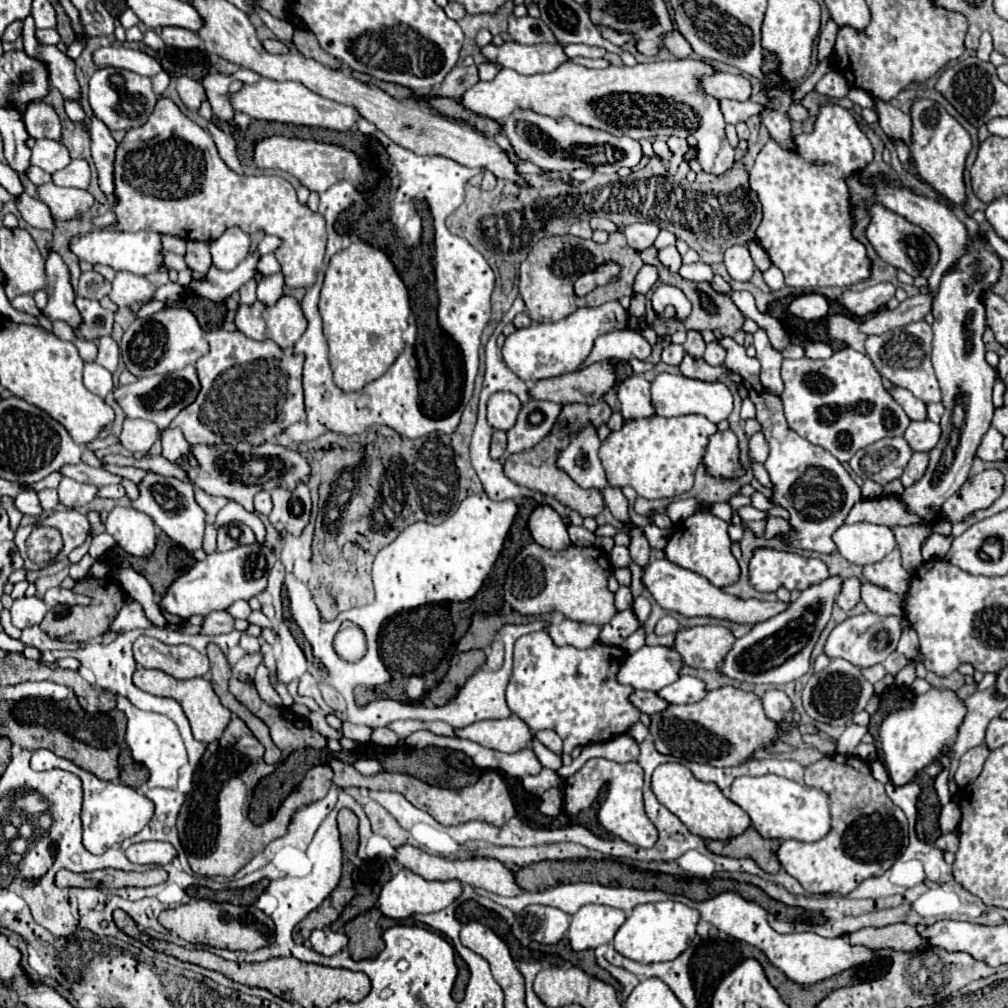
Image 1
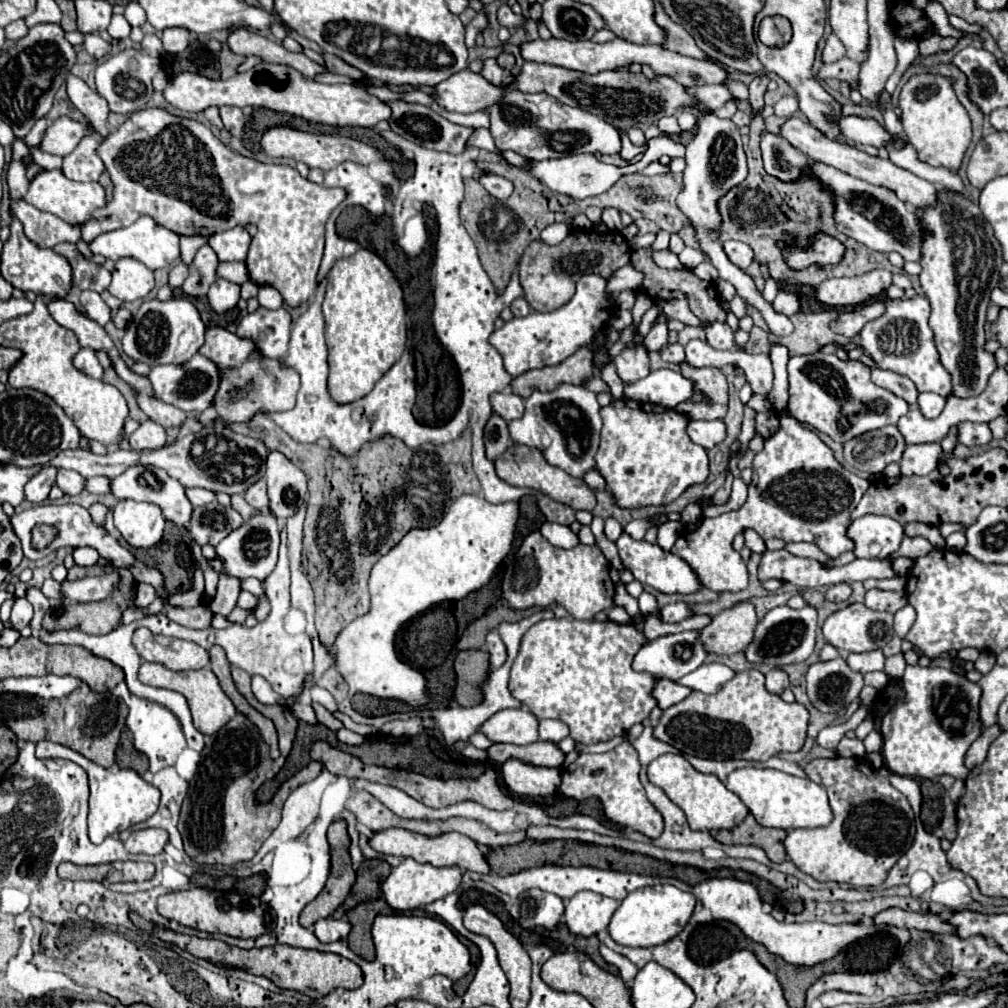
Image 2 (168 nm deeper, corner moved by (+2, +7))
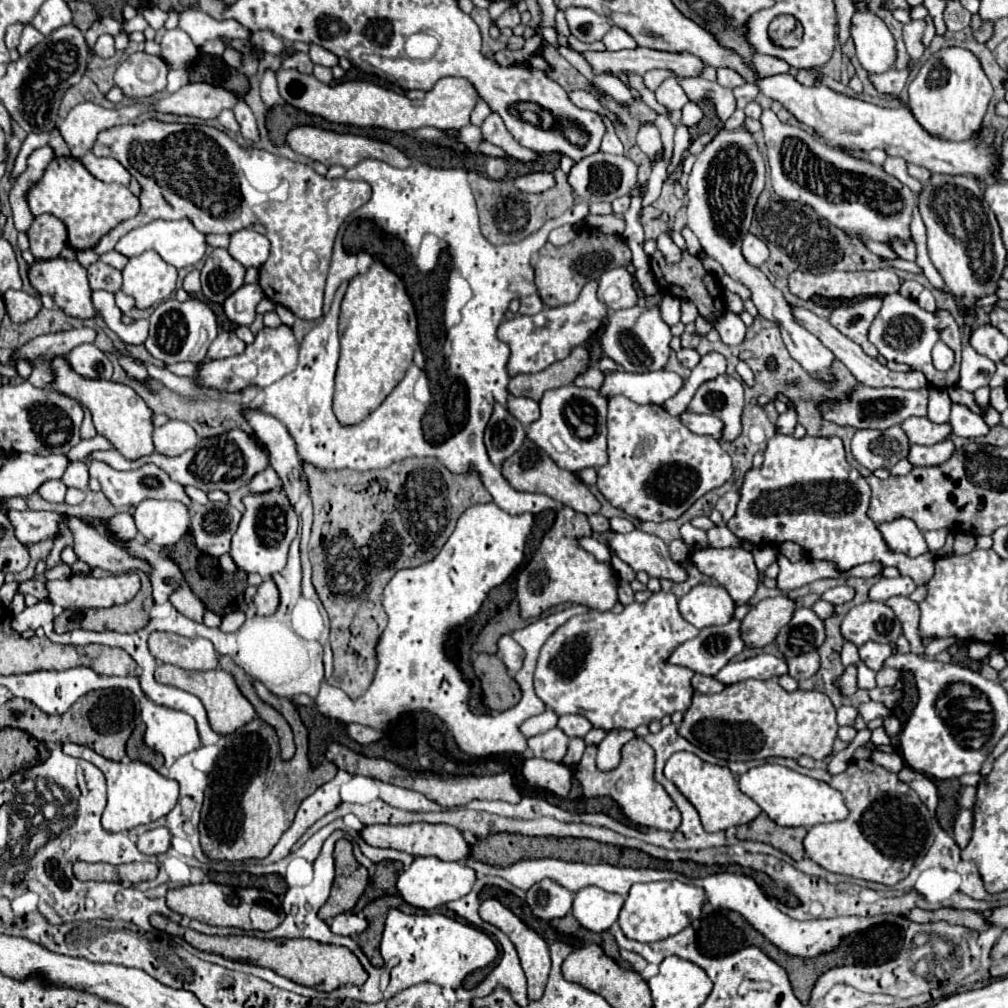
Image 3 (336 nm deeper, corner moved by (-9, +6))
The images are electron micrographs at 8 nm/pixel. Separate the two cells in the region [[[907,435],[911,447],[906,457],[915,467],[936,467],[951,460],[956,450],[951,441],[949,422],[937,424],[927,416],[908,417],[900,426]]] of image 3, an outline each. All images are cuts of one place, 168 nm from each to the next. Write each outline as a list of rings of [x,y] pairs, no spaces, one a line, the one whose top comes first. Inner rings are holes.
[[[927,416],[908,417],[900,426],[907,435],[911,444],[934,445],[945,441],[952,435],[952,427],[949,422],[937,424]]]
[[[947,438],[934,445],[911,444],[909,455],[906,458],[915,467],[936,467],[951,460],[955,450],[955,444],[951,438]]]

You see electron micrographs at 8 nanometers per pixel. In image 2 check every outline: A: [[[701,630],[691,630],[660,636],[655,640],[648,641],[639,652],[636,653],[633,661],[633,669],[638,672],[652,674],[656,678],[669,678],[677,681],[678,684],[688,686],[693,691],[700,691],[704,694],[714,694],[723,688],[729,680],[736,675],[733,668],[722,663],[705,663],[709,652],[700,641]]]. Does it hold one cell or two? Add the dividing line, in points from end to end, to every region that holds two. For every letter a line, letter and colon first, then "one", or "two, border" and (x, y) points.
A: two, border (704, 663), (683, 675), (677, 681)

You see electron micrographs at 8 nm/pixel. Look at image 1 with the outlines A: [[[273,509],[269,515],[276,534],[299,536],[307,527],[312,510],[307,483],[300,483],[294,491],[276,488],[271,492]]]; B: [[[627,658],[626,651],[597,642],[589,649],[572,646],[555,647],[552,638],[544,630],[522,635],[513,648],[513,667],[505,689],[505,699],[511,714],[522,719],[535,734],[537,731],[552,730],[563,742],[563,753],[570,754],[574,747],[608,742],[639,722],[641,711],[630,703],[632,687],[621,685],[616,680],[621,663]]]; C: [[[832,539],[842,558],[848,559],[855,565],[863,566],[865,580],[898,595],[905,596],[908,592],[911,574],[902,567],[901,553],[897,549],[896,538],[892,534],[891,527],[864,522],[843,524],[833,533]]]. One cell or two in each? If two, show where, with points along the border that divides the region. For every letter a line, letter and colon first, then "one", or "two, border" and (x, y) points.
A: one
B: one
C: two, border (896, 548), (879, 560), (863, 566)

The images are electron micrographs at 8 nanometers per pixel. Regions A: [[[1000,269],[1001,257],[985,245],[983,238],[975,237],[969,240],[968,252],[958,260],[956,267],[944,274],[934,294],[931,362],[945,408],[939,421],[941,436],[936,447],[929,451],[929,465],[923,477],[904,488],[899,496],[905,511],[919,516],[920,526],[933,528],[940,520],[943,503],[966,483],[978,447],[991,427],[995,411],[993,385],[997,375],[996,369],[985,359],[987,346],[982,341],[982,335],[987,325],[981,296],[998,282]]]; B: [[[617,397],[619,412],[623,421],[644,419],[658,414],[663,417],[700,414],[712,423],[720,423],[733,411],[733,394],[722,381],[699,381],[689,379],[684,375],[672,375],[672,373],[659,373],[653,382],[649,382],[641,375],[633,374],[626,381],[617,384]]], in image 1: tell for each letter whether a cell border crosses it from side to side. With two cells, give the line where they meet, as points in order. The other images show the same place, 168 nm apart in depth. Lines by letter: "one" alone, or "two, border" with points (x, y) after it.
A: one
B: two, border (651, 382), (650, 402), (655, 413)

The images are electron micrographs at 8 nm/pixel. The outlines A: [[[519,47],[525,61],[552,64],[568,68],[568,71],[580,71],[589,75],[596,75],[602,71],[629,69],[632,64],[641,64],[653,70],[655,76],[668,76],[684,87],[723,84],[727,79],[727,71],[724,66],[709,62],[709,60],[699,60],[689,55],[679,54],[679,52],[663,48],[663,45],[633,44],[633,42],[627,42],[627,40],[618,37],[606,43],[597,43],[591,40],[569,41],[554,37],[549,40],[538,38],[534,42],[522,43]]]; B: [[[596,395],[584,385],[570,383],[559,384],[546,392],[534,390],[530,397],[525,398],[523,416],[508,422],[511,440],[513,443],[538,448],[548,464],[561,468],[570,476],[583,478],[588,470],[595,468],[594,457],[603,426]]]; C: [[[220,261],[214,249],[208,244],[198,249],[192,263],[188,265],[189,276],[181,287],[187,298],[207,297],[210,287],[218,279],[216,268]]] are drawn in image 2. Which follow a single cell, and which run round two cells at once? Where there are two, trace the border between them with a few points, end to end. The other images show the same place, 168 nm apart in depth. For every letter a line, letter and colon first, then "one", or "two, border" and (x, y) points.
A: one
B: one
C: one

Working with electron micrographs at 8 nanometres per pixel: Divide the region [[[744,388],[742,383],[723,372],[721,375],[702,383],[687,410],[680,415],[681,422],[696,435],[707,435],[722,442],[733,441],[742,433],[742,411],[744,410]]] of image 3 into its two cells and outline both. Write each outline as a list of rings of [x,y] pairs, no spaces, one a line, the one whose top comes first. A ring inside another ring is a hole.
[[[723,372],[702,383],[687,410],[692,413],[713,415],[723,421],[721,442],[733,441],[742,433],[742,411],[744,410],[744,388],[742,383]]]
[[[690,410],[684,411],[680,415],[681,422],[689,431],[696,435],[707,435],[720,441],[723,438],[724,424],[719,418],[713,415],[692,413]]]

